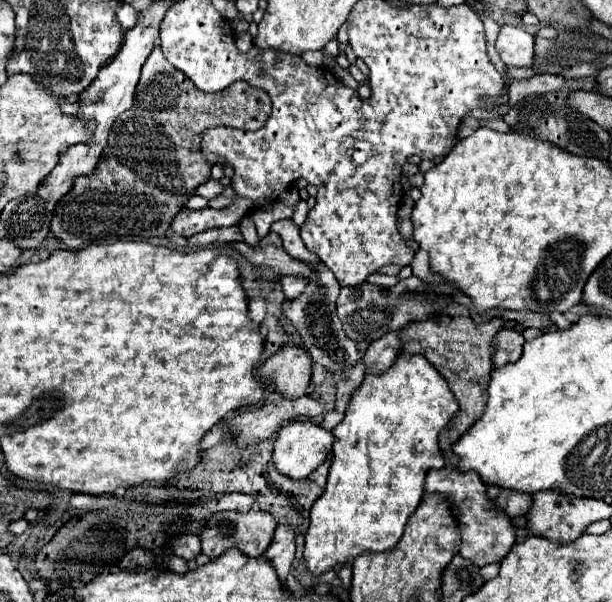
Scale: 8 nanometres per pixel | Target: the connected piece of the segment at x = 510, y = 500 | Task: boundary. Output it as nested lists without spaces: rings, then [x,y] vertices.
[[[488,485],[488,495],[508,513],[508,517],[524,515],[532,507],[532,495],[514,489],[504,489],[500,485]]]

